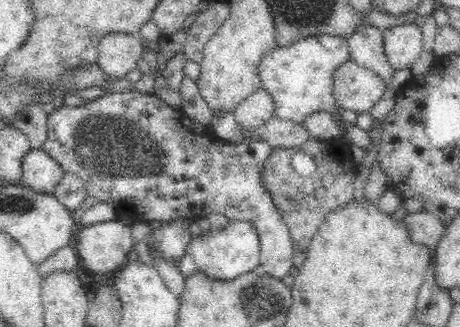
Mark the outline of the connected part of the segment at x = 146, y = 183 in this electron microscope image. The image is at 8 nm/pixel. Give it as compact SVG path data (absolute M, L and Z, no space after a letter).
M136 88L130 92L110 92L83 105L56 108L47 117L47 138L42 149L54 158L64 171L76 174L86 184L85 200L71 211L75 220L99 202L109 202L127 212L135 221L166 222L175 217L189 216L197 219L209 213L221 213L227 219L253 223L260 240L260 265L268 276L283 279L293 265L293 243L289 227L281 219L271 193L265 190L261 172L274 147L267 141L245 140L238 144L217 137L193 119L188 119L180 107L173 107L155 94L141 93Z

